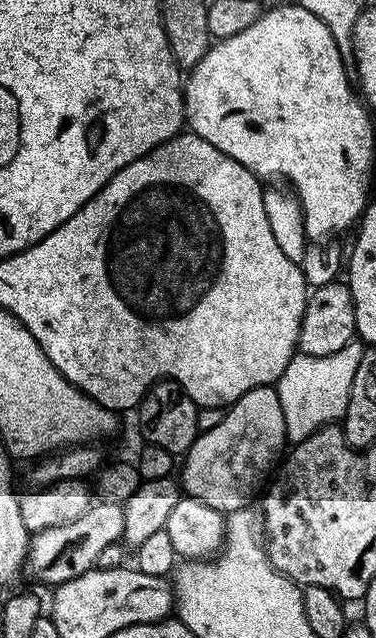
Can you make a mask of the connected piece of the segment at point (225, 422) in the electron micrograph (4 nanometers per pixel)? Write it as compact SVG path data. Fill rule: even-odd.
M265 385L253 388L252 391L245 392L240 399L229 406L216 427L203 430L194 440L192 447L183 458L184 467L182 477L180 476L181 488L187 496L207 503L208 507L220 510L224 515L251 506L252 497L260 485L265 484L271 471L279 462L287 441L284 415L282 415L276 387Z

